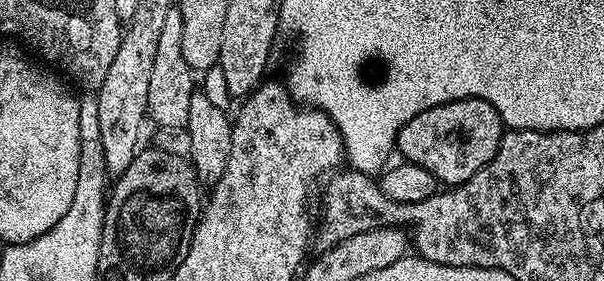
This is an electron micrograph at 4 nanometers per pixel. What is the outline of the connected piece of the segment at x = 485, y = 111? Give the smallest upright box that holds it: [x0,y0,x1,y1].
[396,99,507,185]

